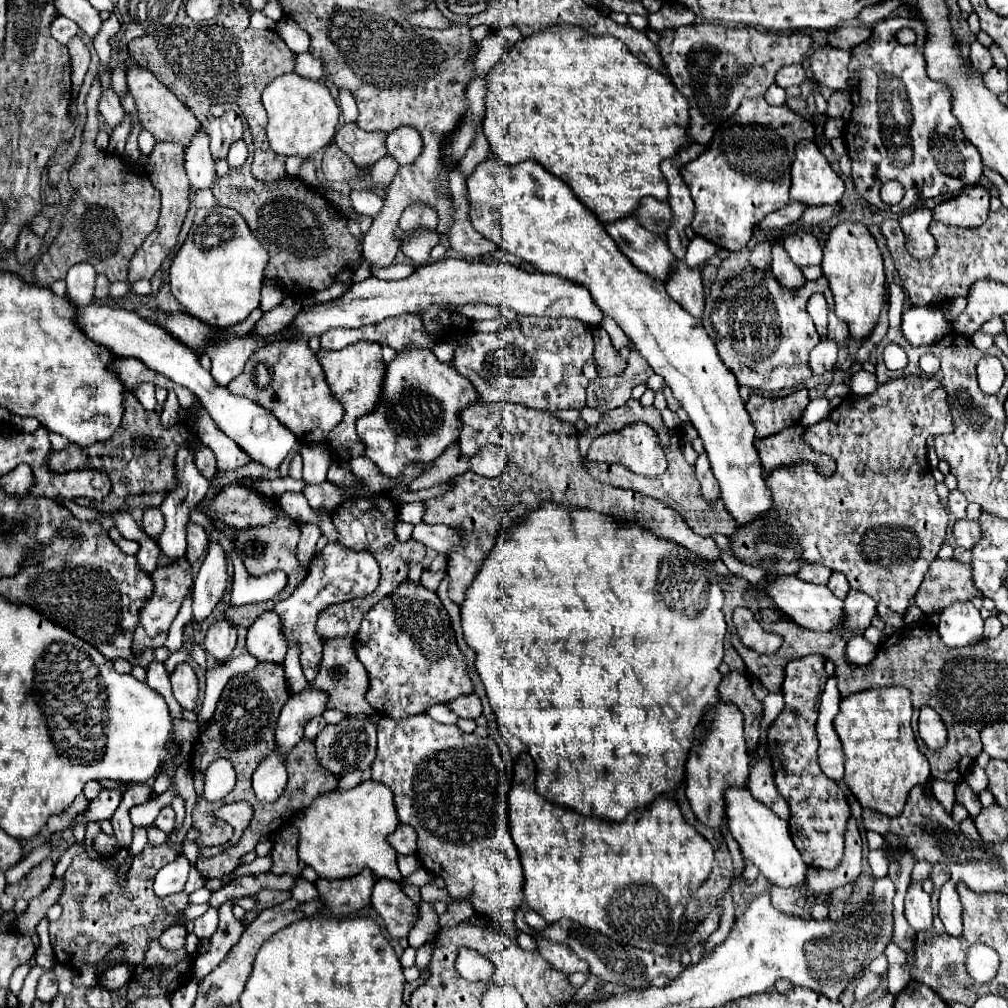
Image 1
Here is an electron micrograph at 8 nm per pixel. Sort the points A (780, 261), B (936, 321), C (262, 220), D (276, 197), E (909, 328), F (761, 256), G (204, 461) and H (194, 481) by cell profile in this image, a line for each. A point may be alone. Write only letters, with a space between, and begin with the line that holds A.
A
B E
C D
F
G
H

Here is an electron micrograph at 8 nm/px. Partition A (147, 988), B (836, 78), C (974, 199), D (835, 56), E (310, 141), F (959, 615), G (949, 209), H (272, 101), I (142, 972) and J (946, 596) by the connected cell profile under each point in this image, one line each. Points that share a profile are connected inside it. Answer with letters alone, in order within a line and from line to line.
A I
B D
C G
E H
F
J

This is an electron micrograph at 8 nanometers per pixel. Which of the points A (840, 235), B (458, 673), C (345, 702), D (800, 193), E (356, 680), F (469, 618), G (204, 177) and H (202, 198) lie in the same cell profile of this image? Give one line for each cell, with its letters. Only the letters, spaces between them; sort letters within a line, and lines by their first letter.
A
B
C E
D
F
G
H

